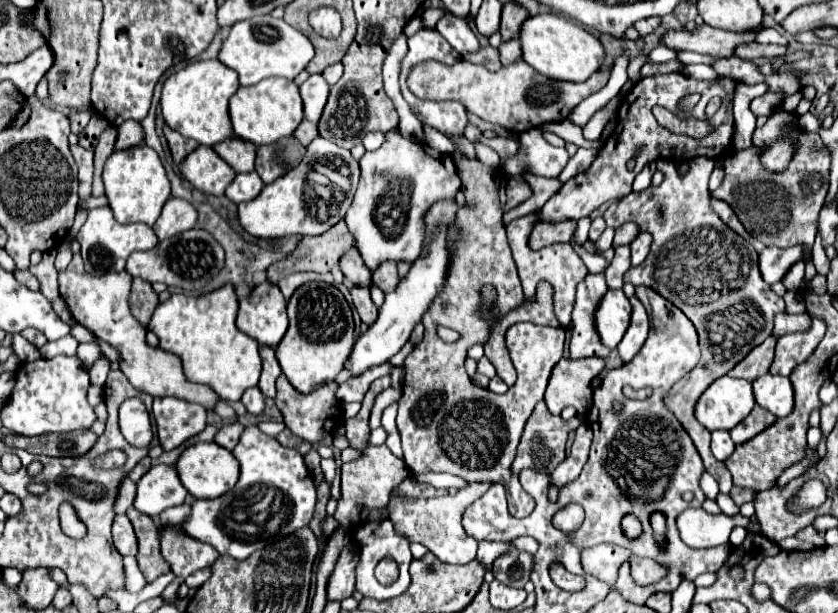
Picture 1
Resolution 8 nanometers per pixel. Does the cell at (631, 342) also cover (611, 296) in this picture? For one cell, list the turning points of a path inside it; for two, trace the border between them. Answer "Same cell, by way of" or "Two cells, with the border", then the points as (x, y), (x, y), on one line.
Two cells, with the border (616, 348), (622, 337), (626, 334), (631, 321), (632, 304), (629, 298)

